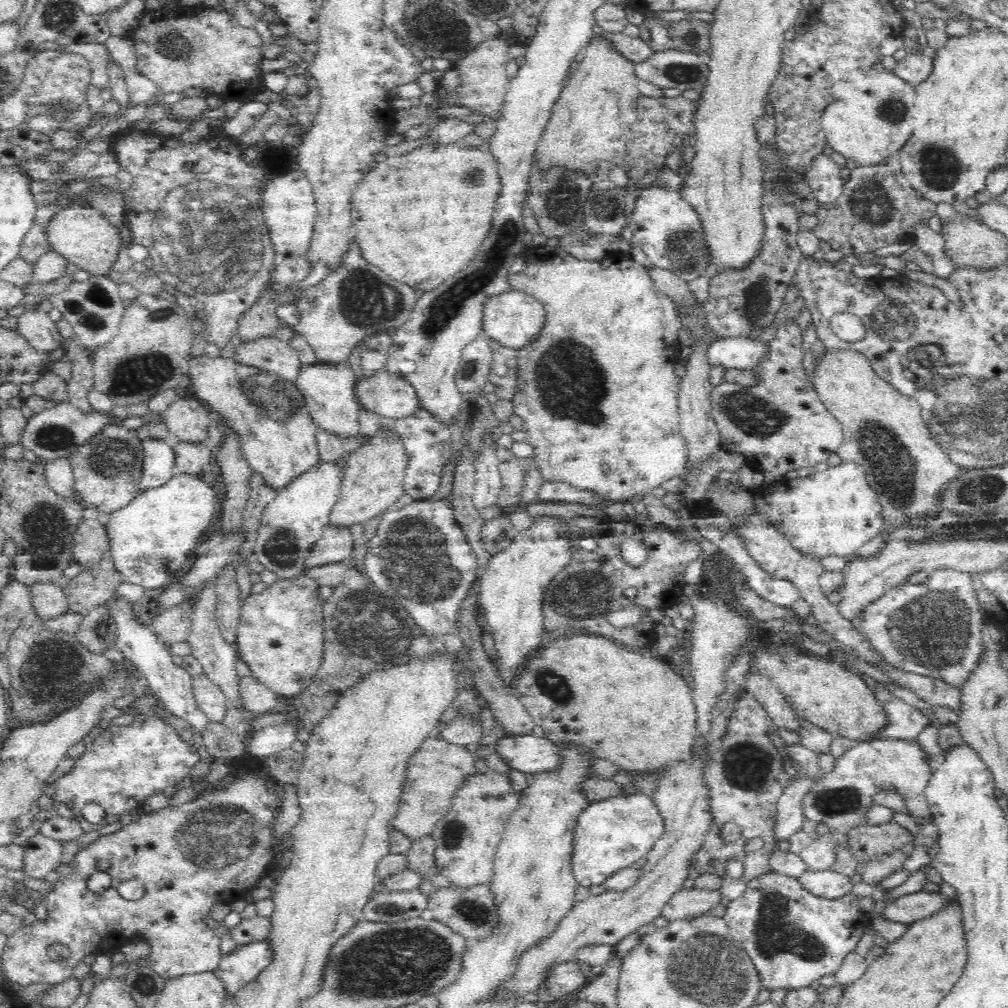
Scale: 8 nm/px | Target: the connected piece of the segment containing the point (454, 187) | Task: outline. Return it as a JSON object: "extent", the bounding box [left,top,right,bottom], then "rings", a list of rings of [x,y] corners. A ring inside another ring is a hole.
{"extent":[352,142,501,288],"rings":[[[464,142],[428,143],[377,163],[354,190],[352,216],[364,258],[378,264],[378,268],[386,268],[386,274],[412,288],[438,288],[446,278],[468,265],[490,230],[494,204],[501,189],[497,168],[497,158],[489,150]]]}

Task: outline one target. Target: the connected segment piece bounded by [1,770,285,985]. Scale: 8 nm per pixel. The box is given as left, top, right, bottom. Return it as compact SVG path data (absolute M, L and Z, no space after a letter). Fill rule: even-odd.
M240 770L236 776L232 775L226 785L207 788L192 802L180 806L168 805L167 808L142 814L118 832L100 836L86 848L80 848L71 862L72 870L60 874L58 882L51 884L49 892L43 897L47 905L46 918L23 924L8 935L1 958L9 980L21 981L22 984L46 980L55 985L72 977L72 969L82 962L82 958L90 954L111 956L134 939L148 942L150 952L146 958L147 965L162 978L215 971L223 957L220 951L223 931L208 927L206 918L211 916L216 904L231 904L242 899L264 874L263 866L272 858L272 828L282 814L281 804L285 803L284 797L280 800L280 792L276 792L279 785L265 773ZM102 859L111 862L108 873L112 884L98 900L98 895L88 890L88 878L97 871L96 864ZM134 879L144 885L144 896L140 900L126 900L117 889L123 882ZM54 944L68 946L70 954L63 962L50 958L48 948Z

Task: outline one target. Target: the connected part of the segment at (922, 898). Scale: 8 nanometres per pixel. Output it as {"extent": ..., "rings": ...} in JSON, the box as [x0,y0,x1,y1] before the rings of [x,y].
{"extent":[883,892,948,924],"rings":[[[916,892],[898,899],[887,900],[883,915],[888,920],[908,924],[930,916],[939,906],[946,904],[946,900],[948,898],[939,893]]]}

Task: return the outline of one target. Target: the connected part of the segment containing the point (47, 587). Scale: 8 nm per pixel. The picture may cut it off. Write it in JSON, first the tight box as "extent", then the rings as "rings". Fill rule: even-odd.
{"extent":[31,583,70,620],"rings":[[[38,583],[31,587],[33,608],[45,620],[57,620],[70,612],[66,595],[61,587],[53,584]]]}

